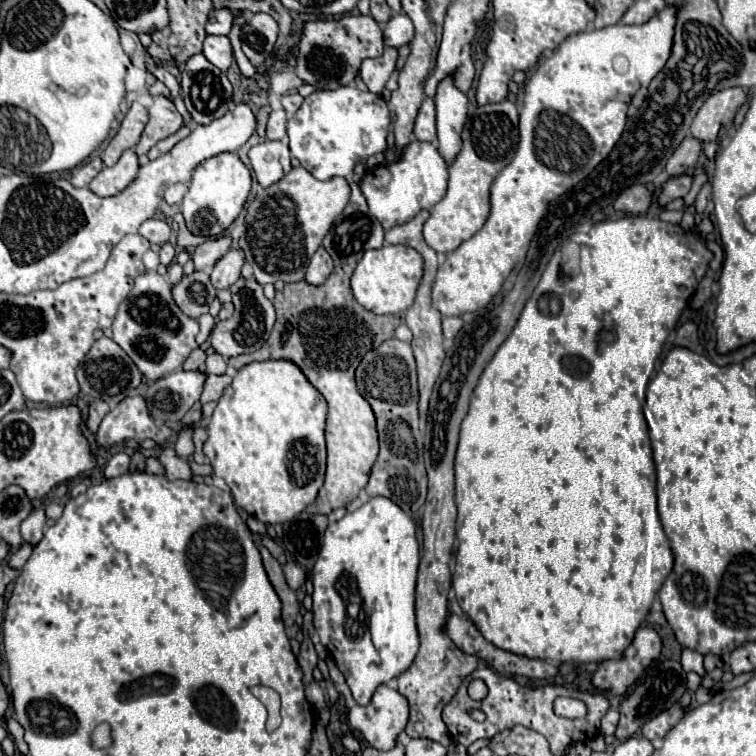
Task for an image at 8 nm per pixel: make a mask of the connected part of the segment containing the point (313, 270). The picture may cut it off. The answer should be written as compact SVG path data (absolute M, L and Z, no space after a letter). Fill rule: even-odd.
M318 248L316 254L312 256L310 264L308 264L308 270L306 270L306 282L312 284L312 286L320 286L324 284L324 280L332 274L332 258L330 254L324 250L324 248Z

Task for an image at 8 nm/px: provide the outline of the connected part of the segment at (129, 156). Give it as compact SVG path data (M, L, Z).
M126 150L112 168L104 168L90 182L90 190L96 192L98 196L116 196L134 182L138 168L140 168L138 154L134 150Z

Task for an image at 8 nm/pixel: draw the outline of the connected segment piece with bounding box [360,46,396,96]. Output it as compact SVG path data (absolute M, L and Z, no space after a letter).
M388 46L380 58L368 58L362 62L360 76L370 92L381 96L380 92L384 90L384 84L394 70L394 62L396 62L396 50L388 50Z

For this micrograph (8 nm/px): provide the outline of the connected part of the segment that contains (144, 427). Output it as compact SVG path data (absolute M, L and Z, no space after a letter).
M132 396L122 400L114 410L110 410L96 432L96 442L104 448L122 444L124 440L146 440L152 438L158 444L168 440L172 430L166 424L156 424L146 410L142 396Z

